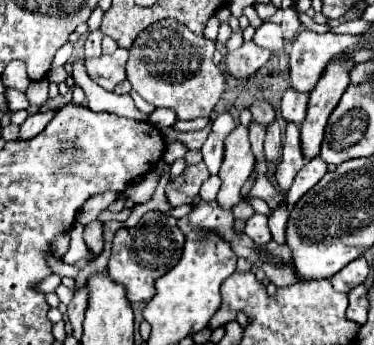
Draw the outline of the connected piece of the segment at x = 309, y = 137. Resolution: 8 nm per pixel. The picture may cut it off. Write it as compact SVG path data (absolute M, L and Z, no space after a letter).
M341 54L339 60L331 60L327 64L325 74L317 82L315 90L309 94L309 110L305 120L301 122L301 152L305 160L313 160L319 156L327 120L349 86L349 70L355 64L345 62L343 56L345 54Z

